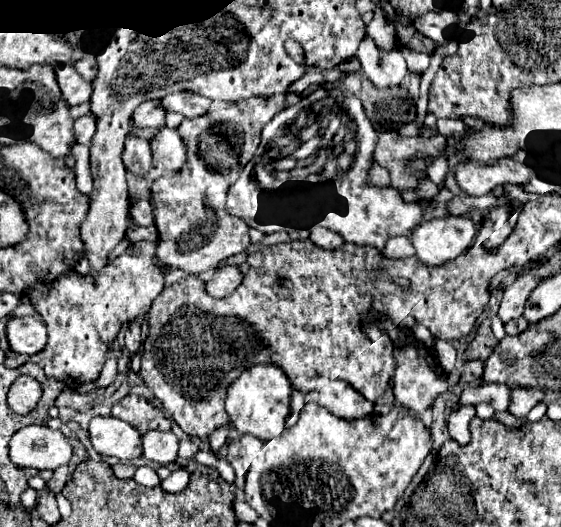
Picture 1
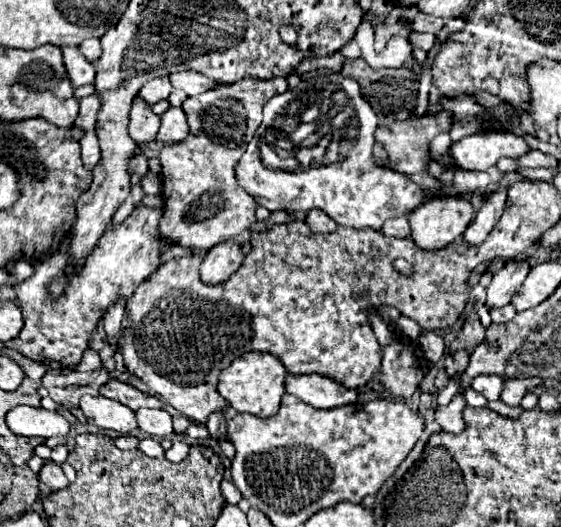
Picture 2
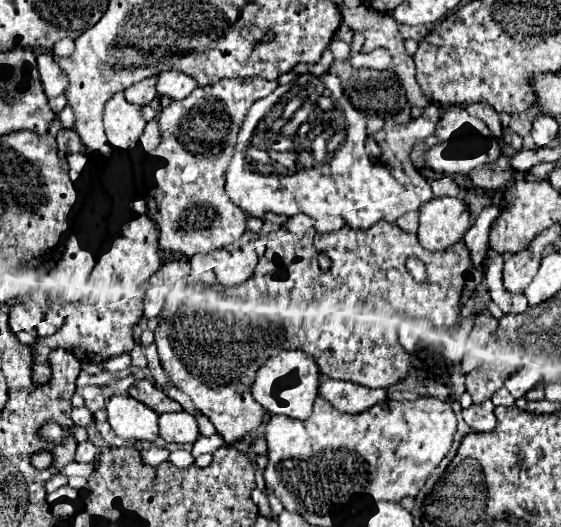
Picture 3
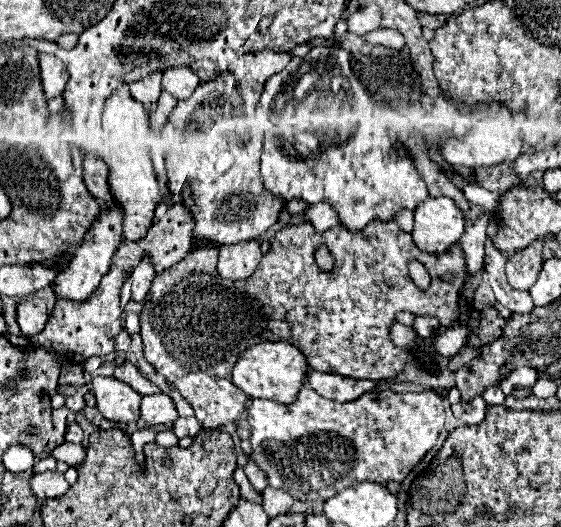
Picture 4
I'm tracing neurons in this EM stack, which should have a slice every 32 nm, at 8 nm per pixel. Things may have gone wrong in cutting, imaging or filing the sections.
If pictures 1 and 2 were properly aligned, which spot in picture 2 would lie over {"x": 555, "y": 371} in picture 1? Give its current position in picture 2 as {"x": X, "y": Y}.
{"x": 543, "y": 362}

